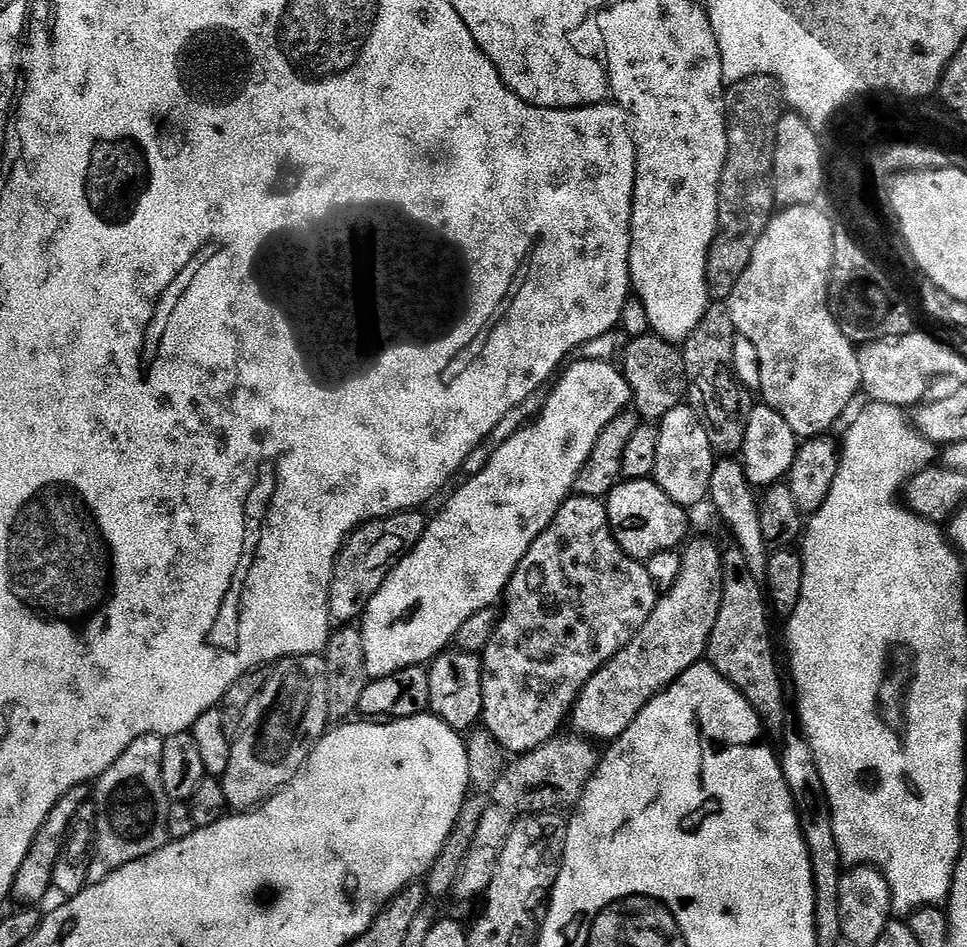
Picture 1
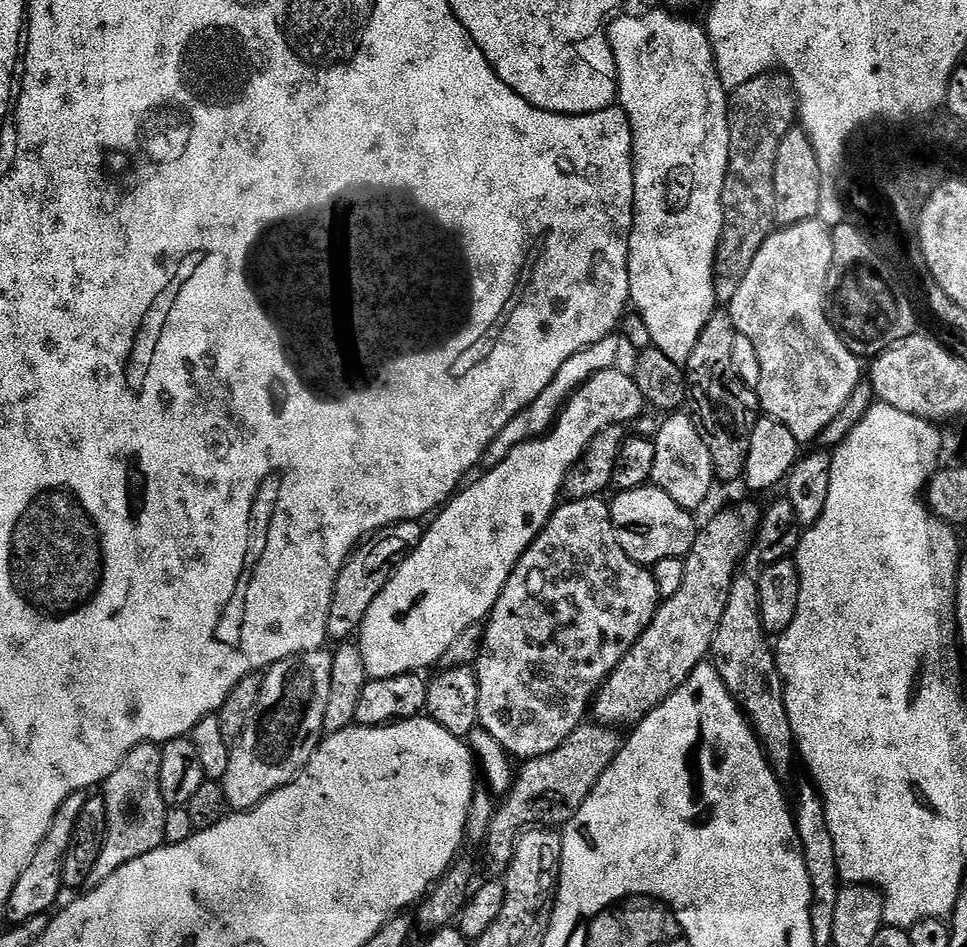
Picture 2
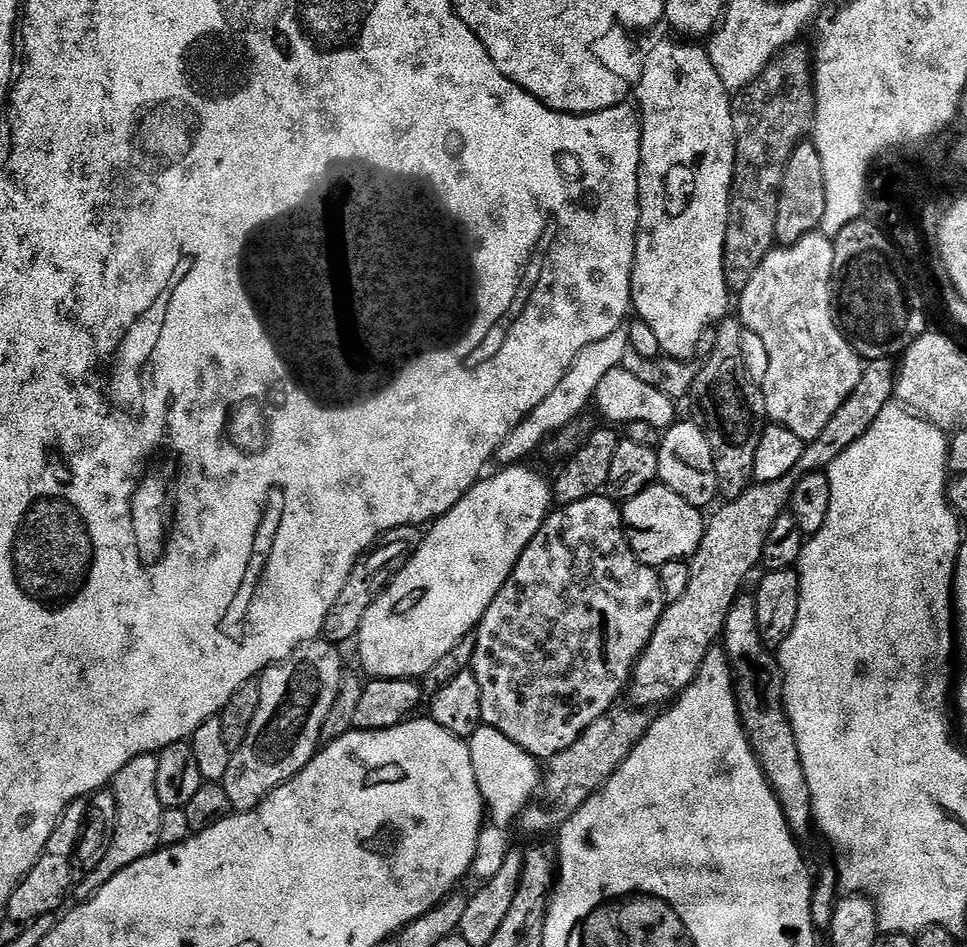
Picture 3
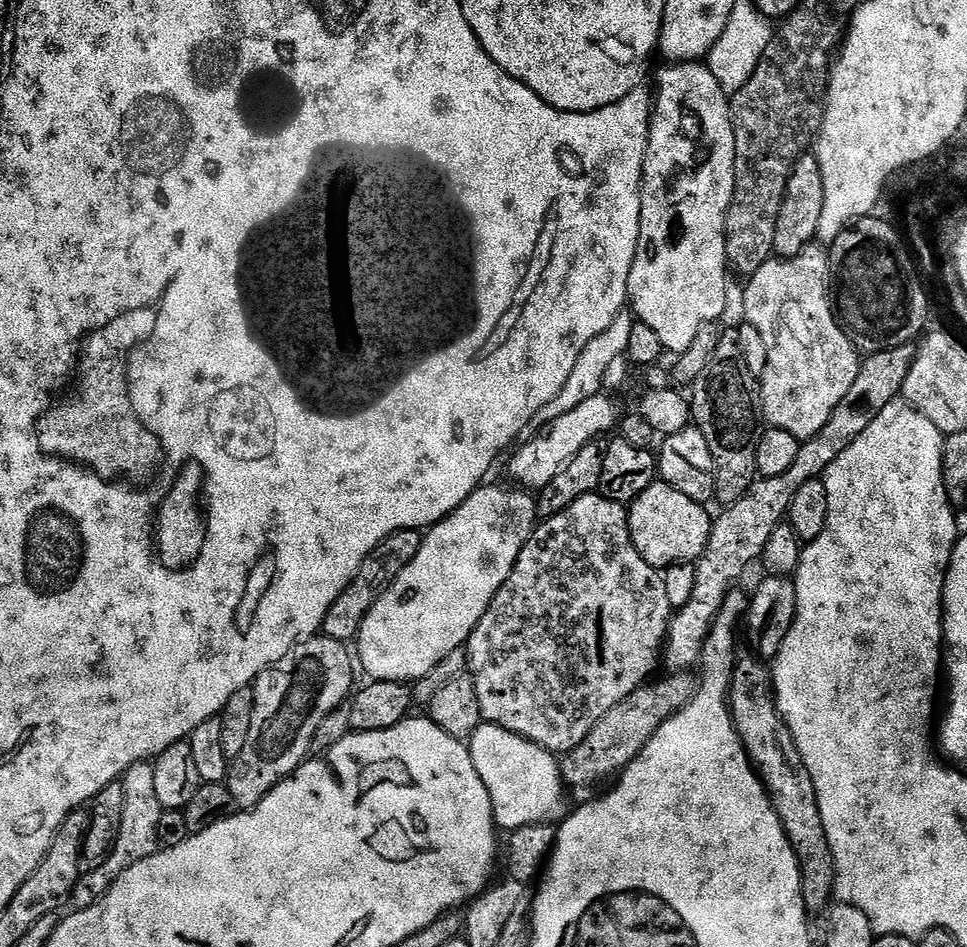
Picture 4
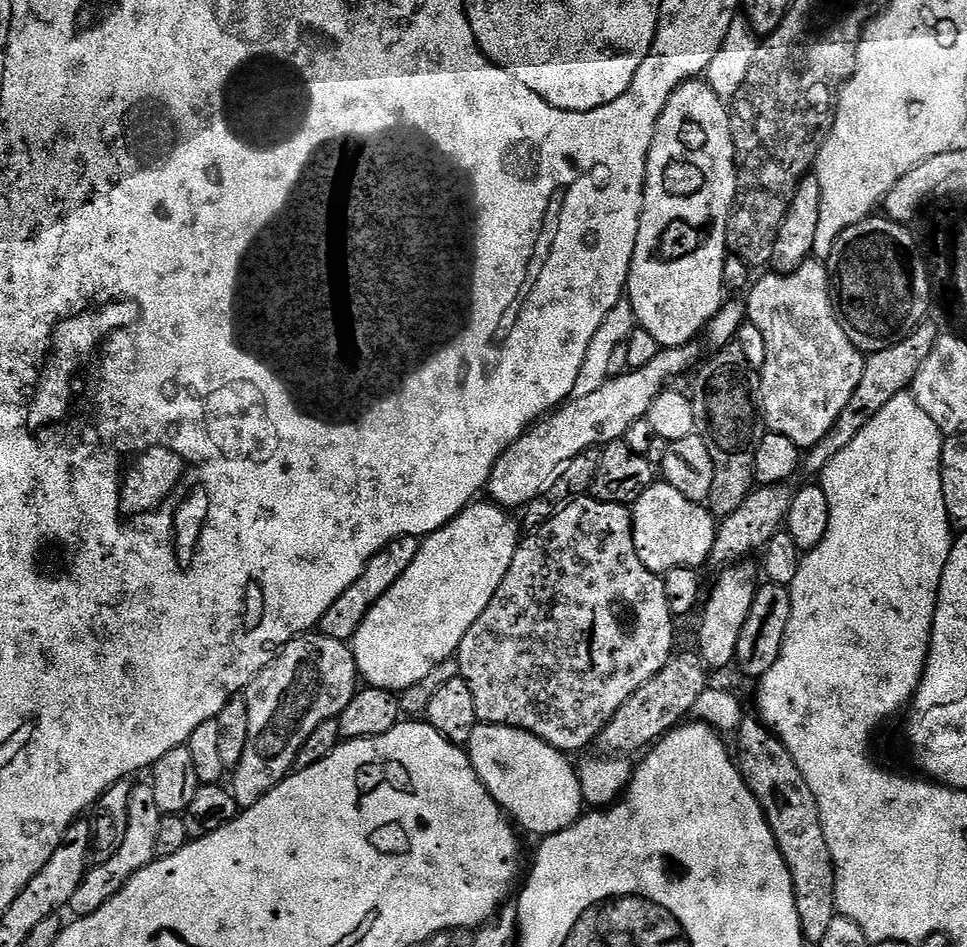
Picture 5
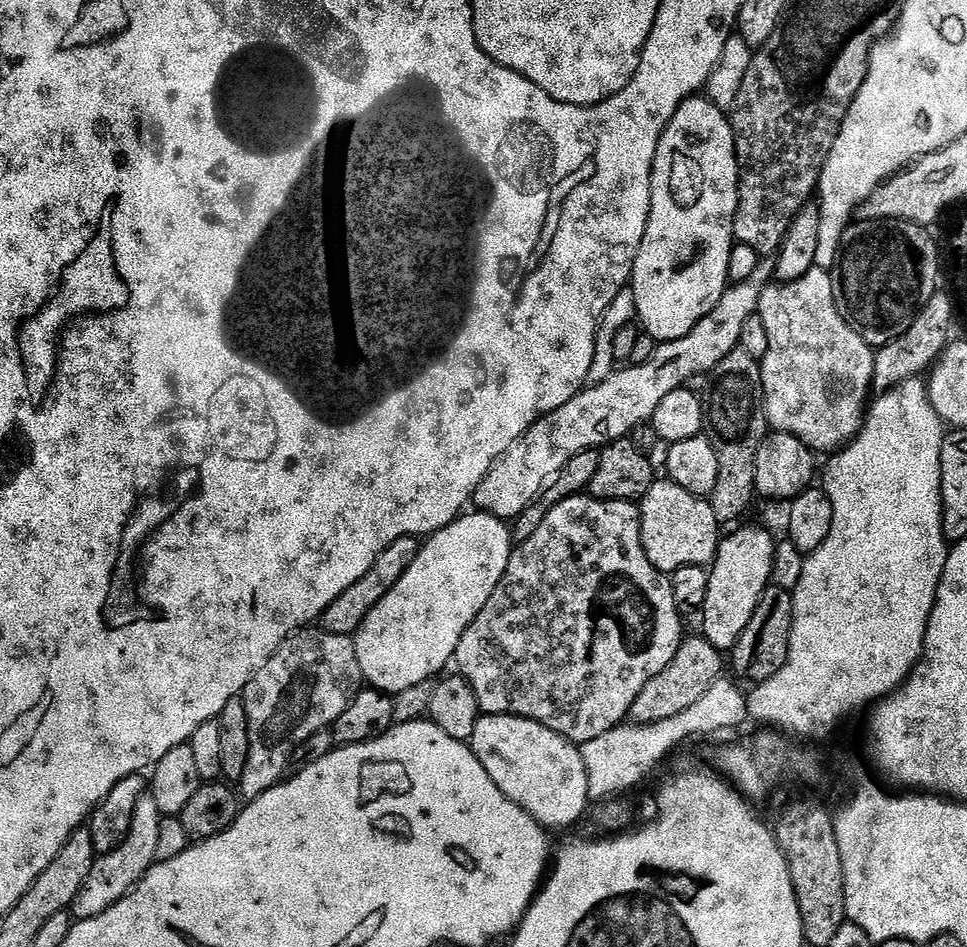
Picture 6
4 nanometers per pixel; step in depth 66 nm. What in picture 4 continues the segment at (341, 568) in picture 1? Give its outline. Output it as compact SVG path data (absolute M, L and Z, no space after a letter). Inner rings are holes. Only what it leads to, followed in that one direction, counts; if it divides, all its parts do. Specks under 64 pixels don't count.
M417 530L395 532L393 536L383 540L366 558L366 562L362 562L358 574L352 579L350 586L342 590L334 606L330 606L324 619L323 635L343 644L355 641L362 630L362 622L366 622L366 614L370 614L378 598L386 594L386 590L396 581L398 574L402 574L402 570L406 570L406 566L414 562L414 554L418 554L423 541L424 536Z

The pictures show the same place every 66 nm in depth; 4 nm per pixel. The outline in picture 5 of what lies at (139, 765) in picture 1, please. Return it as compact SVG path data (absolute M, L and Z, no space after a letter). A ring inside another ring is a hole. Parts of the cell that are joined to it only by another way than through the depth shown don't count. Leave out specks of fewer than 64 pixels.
M137 783L130 794L130 818L126 822L126 838L122 838L122 846L118 846L118 854L110 858L110 862L89 867L88 873L82 878L82 886L74 890L74 898L70 898L68 908L73 917L89 916L94 910L102 910L138 870L142 870L157 859L156 847L158 846L158 822L162 813L158 802L154 799L154 790L151 783Z

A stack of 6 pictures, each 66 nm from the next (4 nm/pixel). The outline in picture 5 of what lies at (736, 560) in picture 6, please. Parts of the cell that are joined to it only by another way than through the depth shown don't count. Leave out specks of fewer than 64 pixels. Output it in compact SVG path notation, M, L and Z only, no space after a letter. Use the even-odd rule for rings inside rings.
M741 562L735 566L729 566L719 573L716 585L712 593L707 593L702 604L704 617L700 620L700 648L698 655L709 669L724 668L730 665L736 658L738 638L742 634L742 626L746 626L746 618L750 614L750 606L756 597L758 579L747 568L747 563Z

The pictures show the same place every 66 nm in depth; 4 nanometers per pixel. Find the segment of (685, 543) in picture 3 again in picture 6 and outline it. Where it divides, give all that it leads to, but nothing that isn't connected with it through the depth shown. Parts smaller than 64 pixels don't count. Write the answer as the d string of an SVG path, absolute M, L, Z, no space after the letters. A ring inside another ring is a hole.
M667 478L657 479L645 496L639 501L640 510L640 537L642 546L646 550L646 558L650 558L652 565L660 572L671 574L682 566L711 565L716 558L716 551L720 548L722 539L722 525L714 514L711 499L695 496L682 486Z

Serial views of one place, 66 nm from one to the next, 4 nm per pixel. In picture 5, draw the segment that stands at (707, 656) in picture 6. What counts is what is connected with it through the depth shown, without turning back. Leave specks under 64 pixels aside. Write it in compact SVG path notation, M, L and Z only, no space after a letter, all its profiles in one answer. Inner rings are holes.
M677 651L672 659L666 662L666 666L662 666L662 670L658 670L658 674L654 674L654 678L650 678L650 682L646 682L646 686L642 686L642 690L638 690L632 695L623 704L622 710L618 710L618 714L614 714L614 718L610 718L608 725L599 734L599 751L604 754L632 754L628 752L636 752L639 748L644 750L655 744L660 737L677 727L687 717L684 716L687 712L689 715L695 709L698 698L702 698L702 694L710 687L708 675L710 675L709 669L695 651Z

